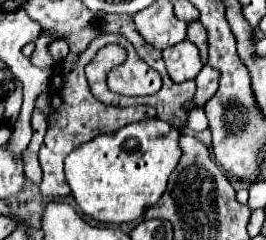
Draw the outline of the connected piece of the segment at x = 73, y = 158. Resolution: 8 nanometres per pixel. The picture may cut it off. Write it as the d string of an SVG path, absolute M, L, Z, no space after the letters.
M152 118L128 124L112 134L100 134L66 156L66 180L80 210L106 224L122 224L142 218L156 204L168 182L168 174L180 160L180 132Z

